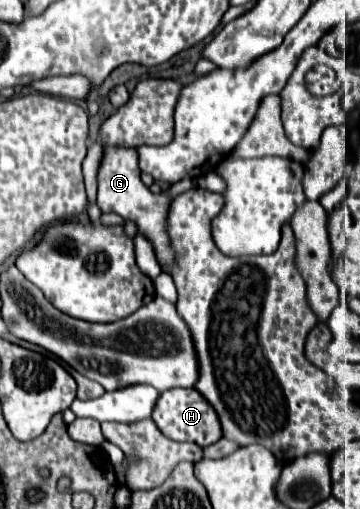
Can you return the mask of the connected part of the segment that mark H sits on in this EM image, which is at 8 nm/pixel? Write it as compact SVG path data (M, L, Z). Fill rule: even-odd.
M196 389L164 391L156 403L156 413L152 413L152 419L158 425L158 429L174 441L190 441L190 443L196 443L200 447L208 447L222 437L218 413L212 409L212 405Z

